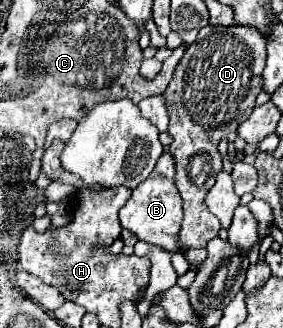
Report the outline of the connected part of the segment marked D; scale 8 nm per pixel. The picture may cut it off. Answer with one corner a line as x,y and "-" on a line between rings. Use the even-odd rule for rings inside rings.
204,26
204,28
198,32
196,42
186,48
186,52
184,52
180,64
176,66
174,78
172,78
170,86
166,88
166,92
164,92
166,106
168,106
168,114
170,114
170,128
168,128
168,132
170,132
172,138
174,138
174,142
170,144
170,154
176,158
176,186
178,186
178,190
180,190
180,194
182,194
182,200
184,200
184,222
182,222
182,234
180,234
180,238
182,238
182,244
184,244
186,248
206,248
208,240
214,238
214,236
218,236
218,230
220,230
218,218
208,212
206,202
204,202
206,194
210,192
210,188
212,188
214,182
216,182
216,174
222,170
222,156
220,156
220,152
218,152
218,142
220,142
222,138
226,138
230,132
234,132
234,130
252,114
252,110
254,110
254,106
256,106
256,96
258,96
260,90
262,90
262,70
264,70
264,66
266,66
266,40
262,38
262,34
258,34
258,30
246,28
246,26
228,26
226,30
222,30
222,26

